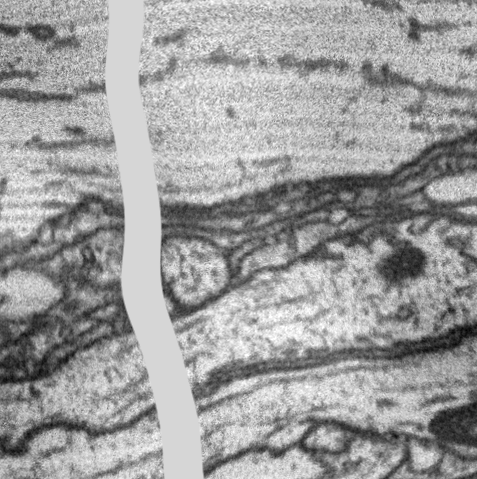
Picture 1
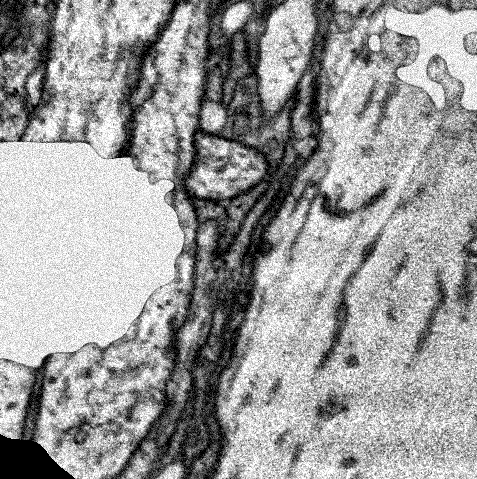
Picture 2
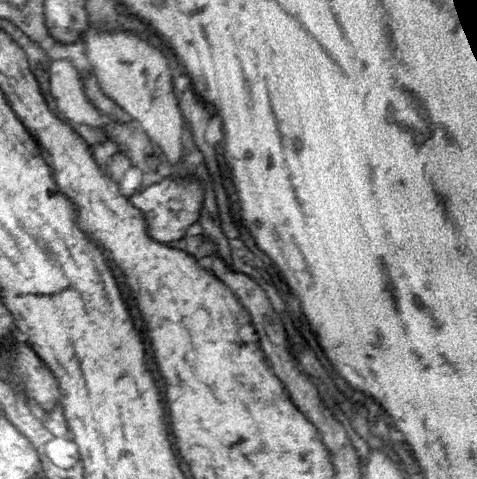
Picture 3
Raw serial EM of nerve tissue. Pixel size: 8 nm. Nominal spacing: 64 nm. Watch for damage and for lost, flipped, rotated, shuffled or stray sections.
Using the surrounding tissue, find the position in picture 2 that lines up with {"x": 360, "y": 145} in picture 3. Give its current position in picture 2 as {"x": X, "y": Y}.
{"x": 397, "y": 264}

